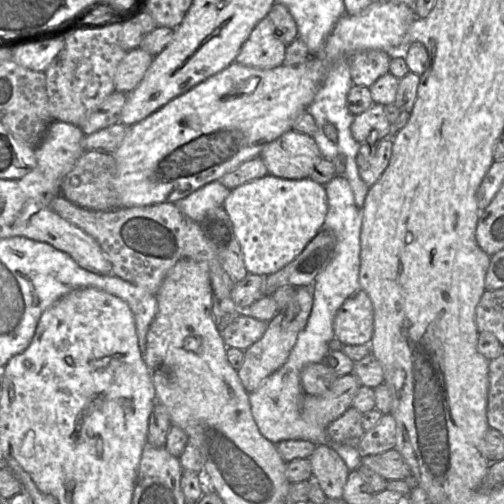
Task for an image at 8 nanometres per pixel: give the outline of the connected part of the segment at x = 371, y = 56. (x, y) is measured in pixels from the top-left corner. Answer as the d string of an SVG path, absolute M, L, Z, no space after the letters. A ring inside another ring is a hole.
M366 49L348 58L350 76L354 85L369 87L389 72L391 56L382 50Z

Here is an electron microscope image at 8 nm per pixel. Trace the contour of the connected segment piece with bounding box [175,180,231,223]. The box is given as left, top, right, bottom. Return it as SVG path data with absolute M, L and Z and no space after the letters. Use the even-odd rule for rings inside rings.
M217 180L195 190L175 204L185 216L200 223L209 210L223 206L230 192L230 189Z

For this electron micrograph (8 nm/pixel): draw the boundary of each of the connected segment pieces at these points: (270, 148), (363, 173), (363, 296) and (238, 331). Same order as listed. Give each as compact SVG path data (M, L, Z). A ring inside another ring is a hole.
M291 129L268 143L259 157L265 163L268 174L285 179L304 179L310 176L317 159L322 156L312 136Z
M387 137L376 142L360 143L356 157L361 179L371 187L387 168L393 150L393 138Z
M359 289L336 313L333 329L343 345L370 344L374 331L374 307L369 295Z
M240 313L220 334L227 347L245 351L263 336L266 328L266 322Z

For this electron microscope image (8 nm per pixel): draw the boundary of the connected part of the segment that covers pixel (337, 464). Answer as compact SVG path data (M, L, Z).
M317 444L309 457L313 479L329 499L342 499L350 470L340 456L328 445Z

